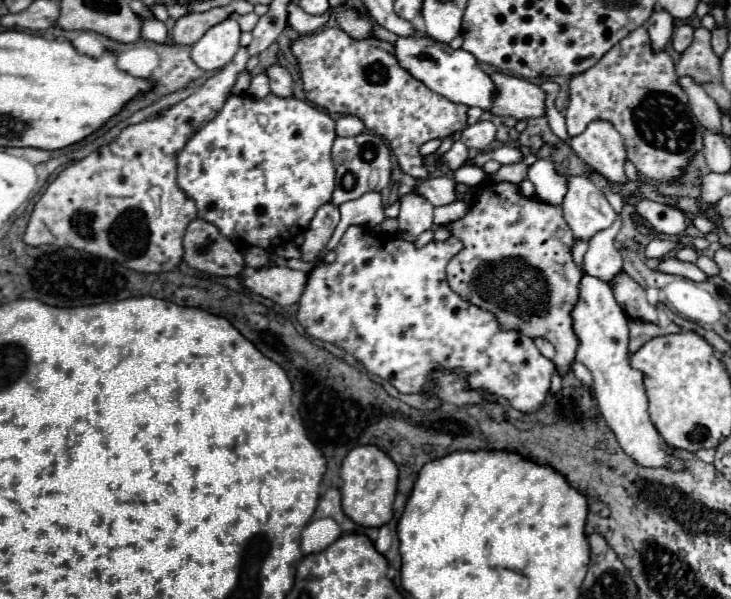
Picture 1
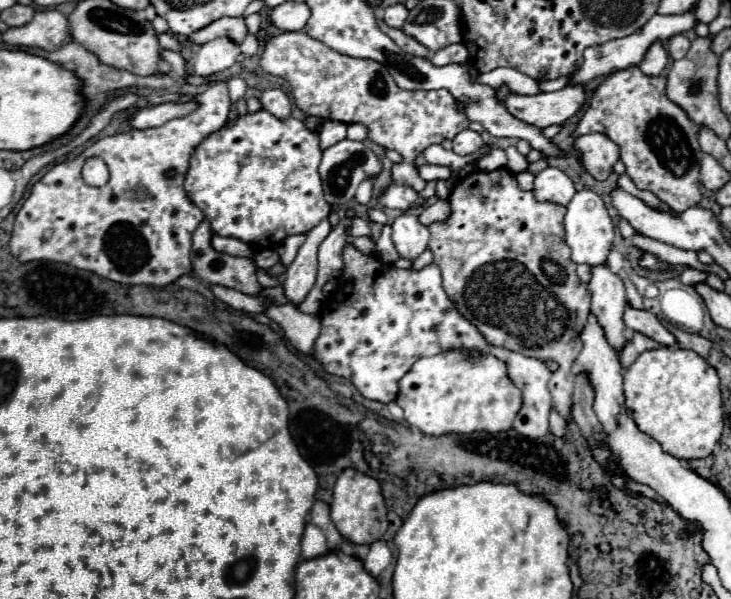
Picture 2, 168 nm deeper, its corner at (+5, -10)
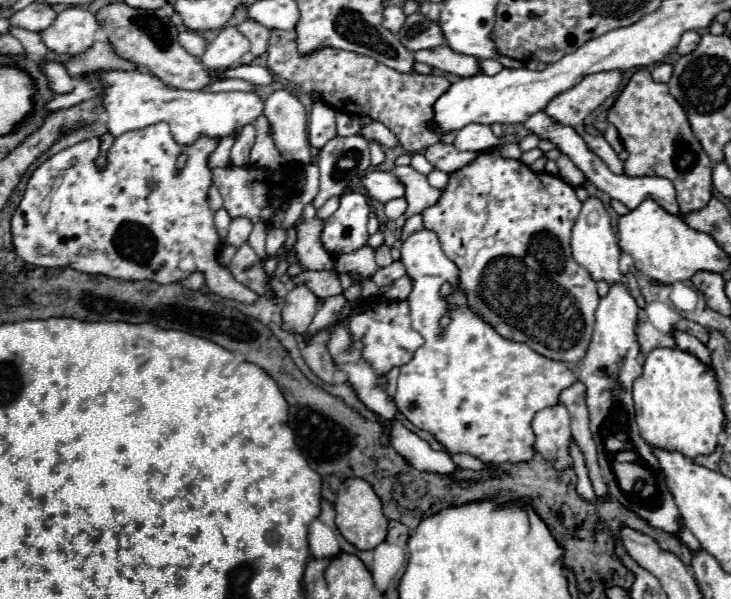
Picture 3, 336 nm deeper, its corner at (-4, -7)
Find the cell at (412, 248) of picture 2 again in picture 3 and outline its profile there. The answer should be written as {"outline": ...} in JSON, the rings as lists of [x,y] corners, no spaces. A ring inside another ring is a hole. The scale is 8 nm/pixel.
{"outline":[[[420,229],[402,243],[402,259],[400,259],[414,281],[414,289],[408,295],[410,311],[412,311],[412,327],[424,337],[424,345],[416,349],[410,363],[400,367],[398,391],[396,391],[396,407],[420,429],[430,431],[448,453],[470,453],[480,461],[488,463],[504,463],[504,461],[528,461],[534,455],[534,433],[530,429],[530,421],[534,413],[544,407],[556,405],[558,395],[564,387],[570,387],[576,381],[576,373],[570,373],[566,363],[546,359],[532,351],[526,343],[516,343],[500,337],[488,323],[476,317],[468,305],[464,293],[458,289],[458,269],[456,265],[442,253],[438,235],[428,229]],[[450,281],[454,291],[450,301],[458,305],[458,311],[450,313],[452,323],[442,329],[438,319],[446,315],[446,305],[438,295],[442,283]]]}

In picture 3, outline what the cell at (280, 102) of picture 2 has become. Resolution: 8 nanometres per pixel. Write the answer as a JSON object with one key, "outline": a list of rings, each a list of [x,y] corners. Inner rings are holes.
{"outline":[[[274,91],[264,103],[264,115],[272,125],[272,139],[286,161],[306,165],[312,157],[306,135],[304,105],[288,91]]]}

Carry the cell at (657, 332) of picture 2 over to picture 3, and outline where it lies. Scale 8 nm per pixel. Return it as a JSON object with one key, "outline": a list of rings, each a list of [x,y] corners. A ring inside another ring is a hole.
{"outline":[[[672,329],[670,335],[676,339],[676,347],[682,349],[682,351],[688,351],[692,355],[696,355],[702,363],[710,365],[710,351],[706,349],[704,343],[700,343],[694,335],[690,333],[684,333],[684,331],[678,331],[678,329]]]}

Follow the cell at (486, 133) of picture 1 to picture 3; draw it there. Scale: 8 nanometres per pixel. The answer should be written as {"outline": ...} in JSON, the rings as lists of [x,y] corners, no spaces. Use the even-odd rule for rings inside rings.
{"outline":[[[470,123],[456,133],[454,147],[460,151],[484,151],[484,149],[496,147],[498,143],[500,143],[500,139],[492,133],[490,125]]]}

